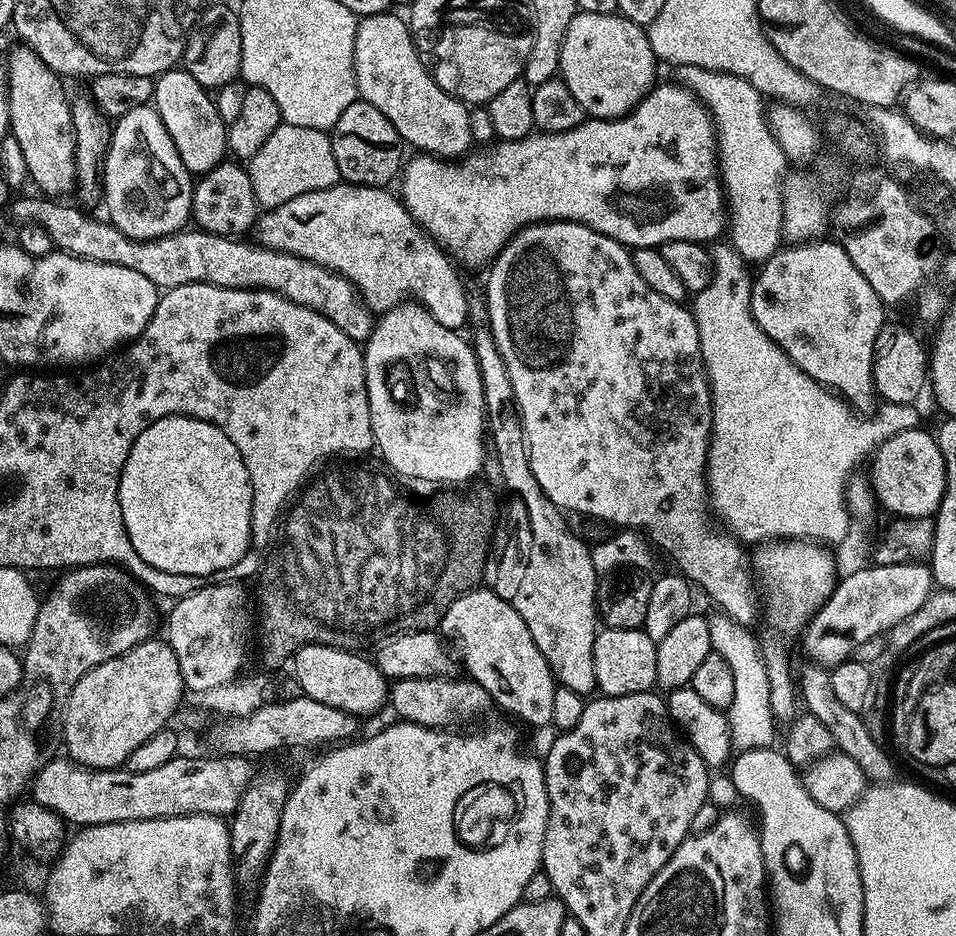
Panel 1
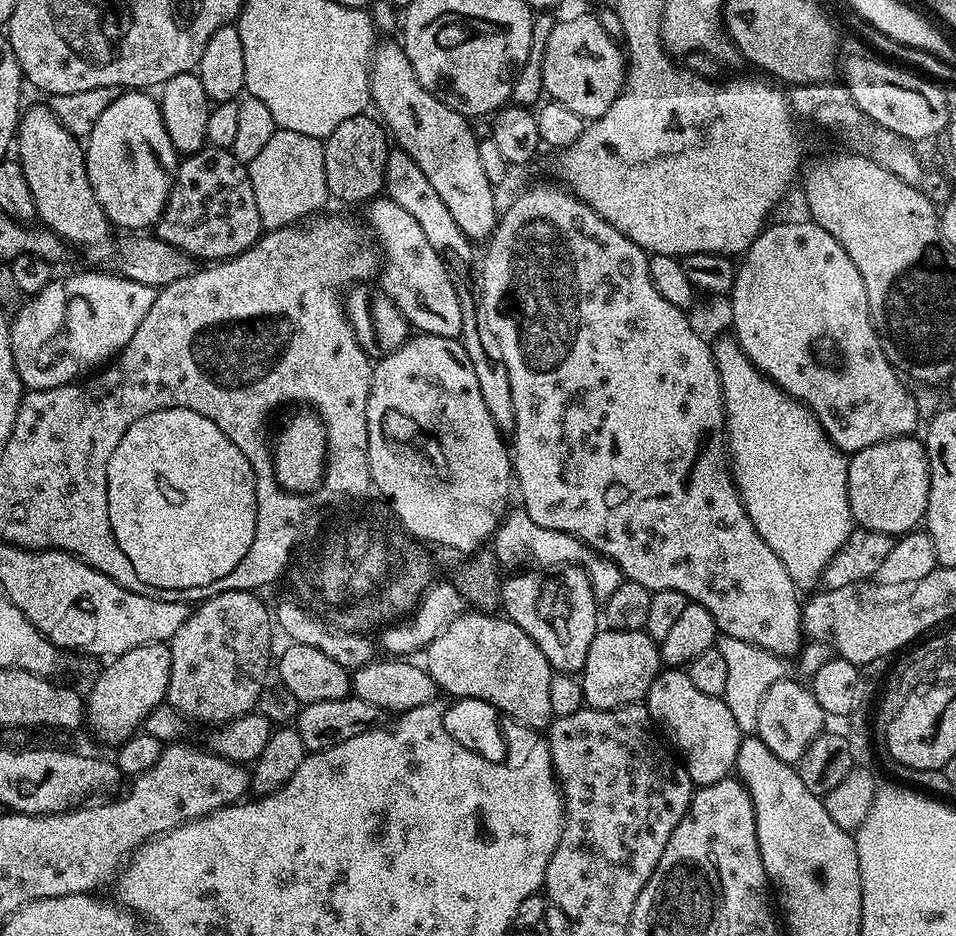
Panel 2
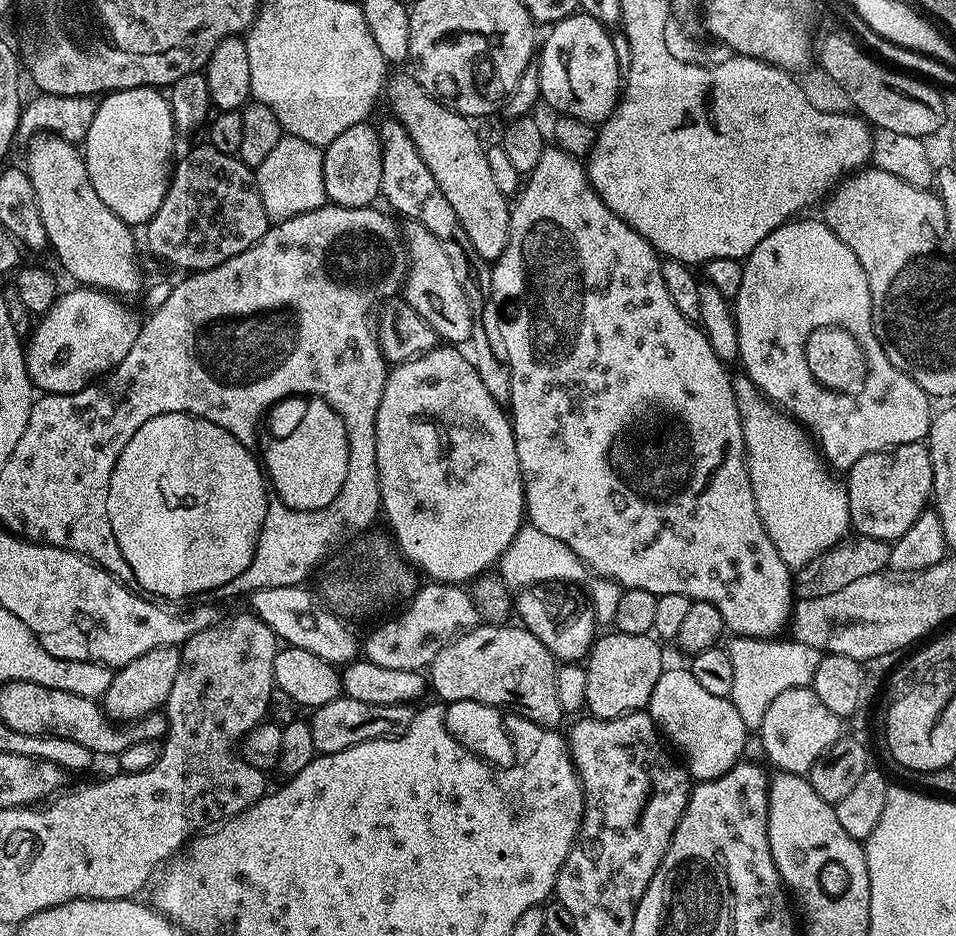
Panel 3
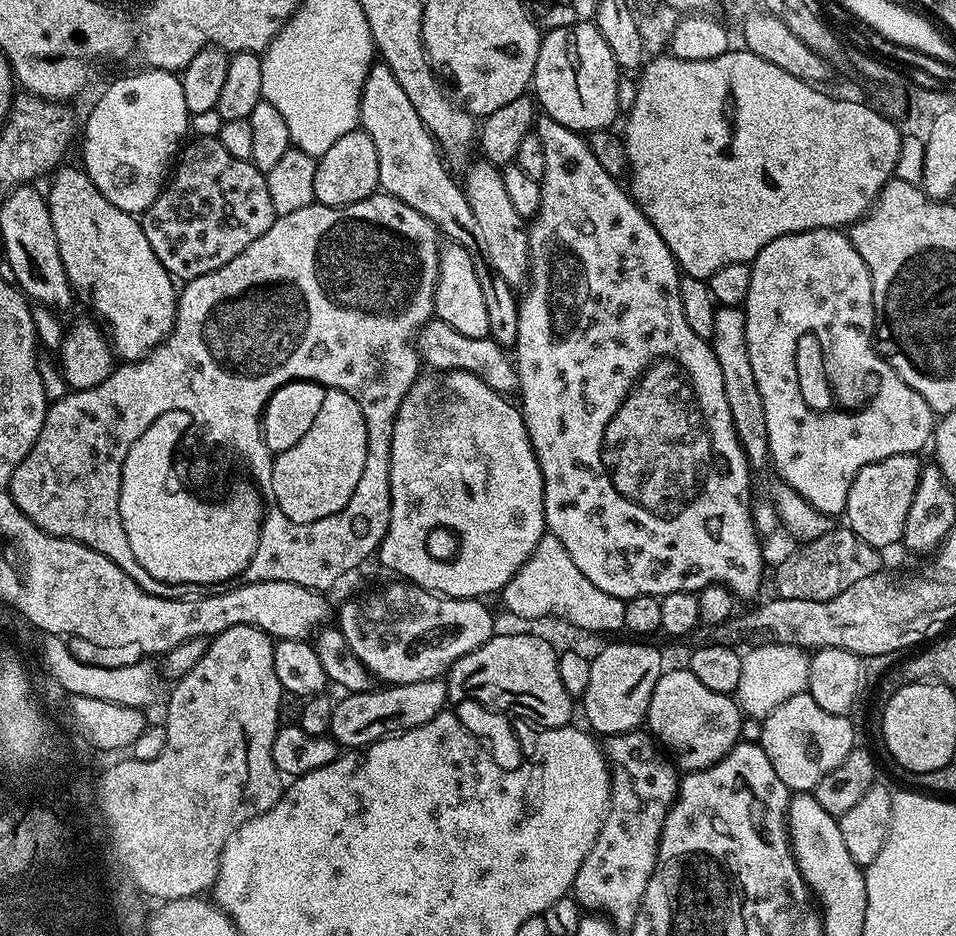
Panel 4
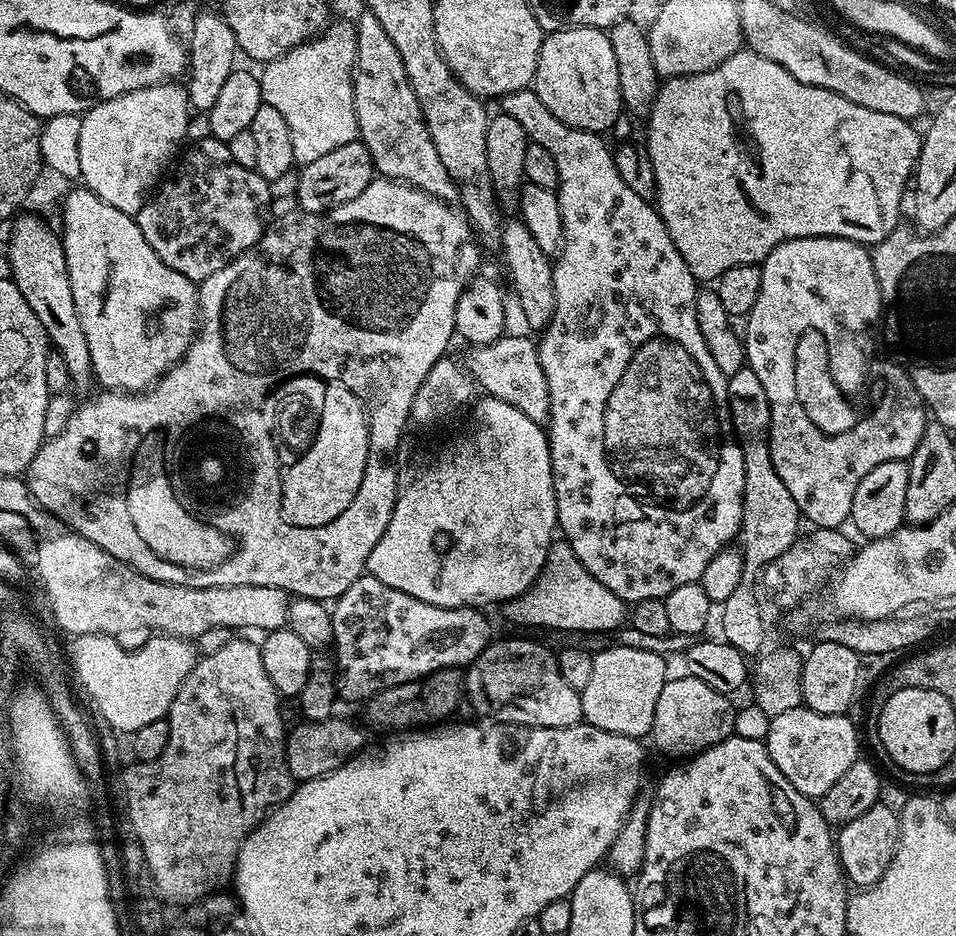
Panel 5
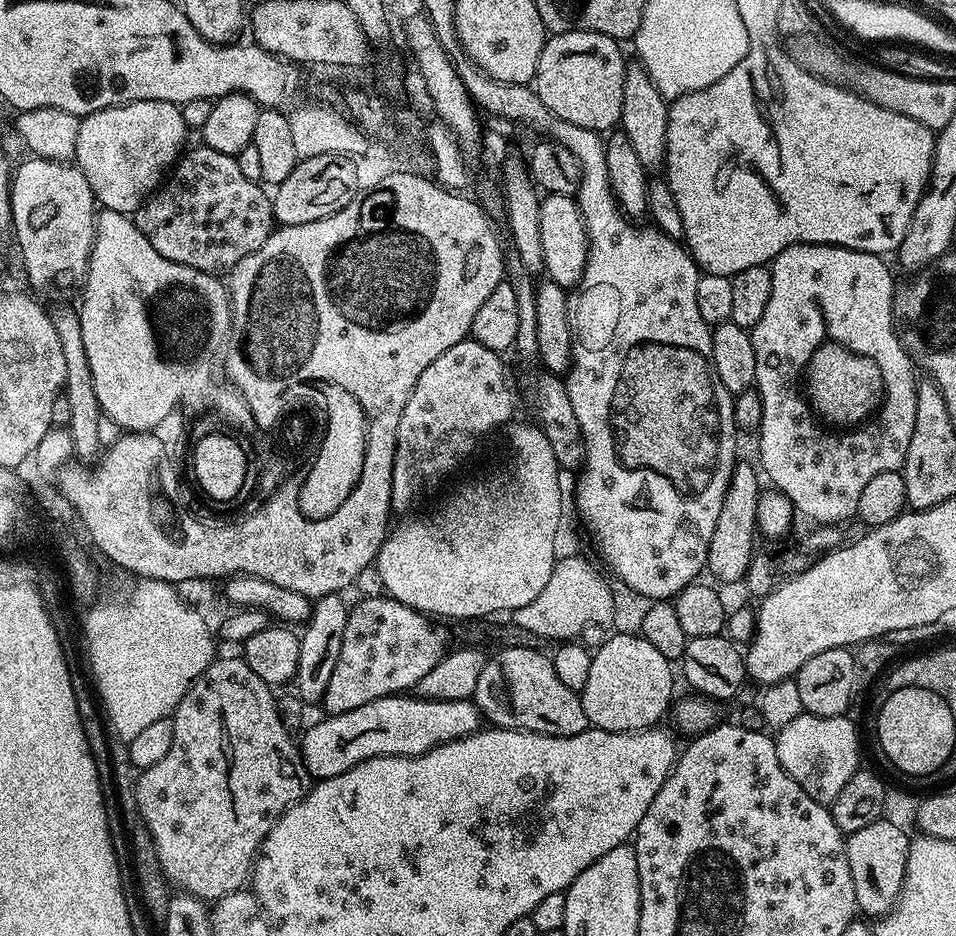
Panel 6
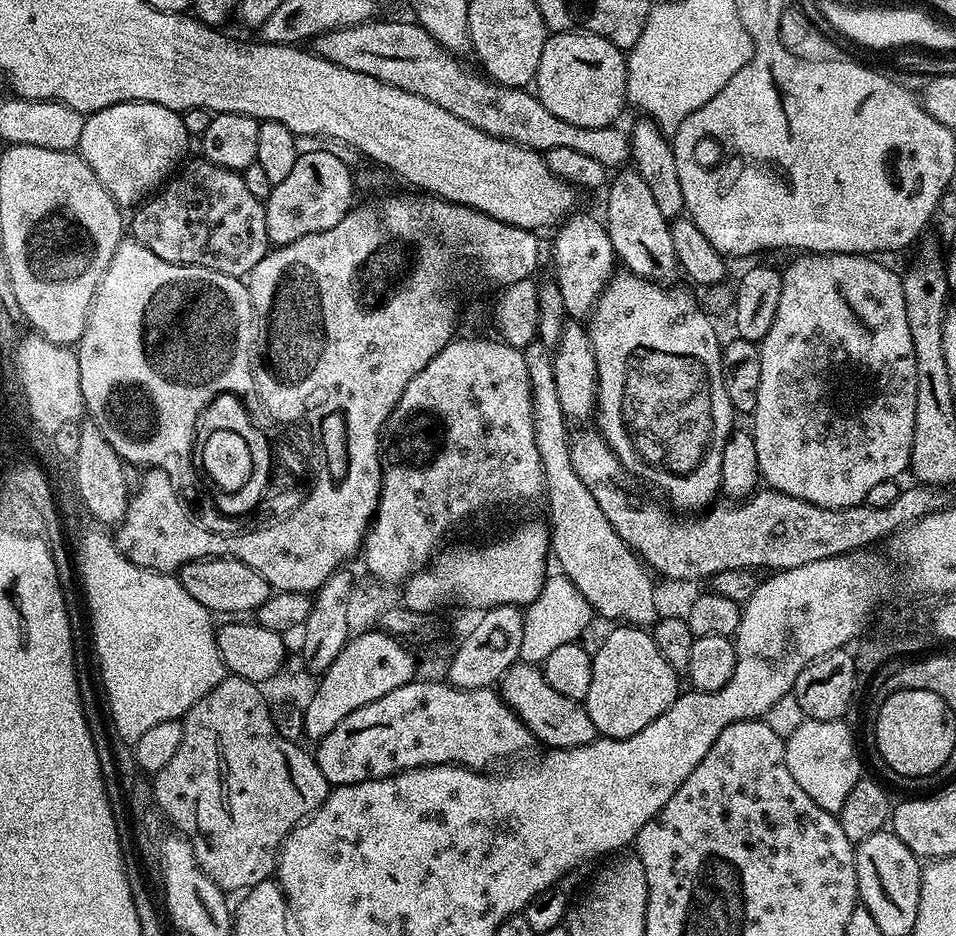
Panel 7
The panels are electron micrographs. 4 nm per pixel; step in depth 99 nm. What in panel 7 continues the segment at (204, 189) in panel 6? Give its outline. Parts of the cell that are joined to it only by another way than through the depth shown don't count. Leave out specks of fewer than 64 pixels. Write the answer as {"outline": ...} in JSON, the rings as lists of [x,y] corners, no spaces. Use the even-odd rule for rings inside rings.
{"outline":[[[197,158],[193,164],[187,164],[185,163],[159,191],[147,197],[131,213],[131,239],[146,246],[146,250],[158,254],[158,258],[166,262],[193,264],[218,270],[227,276],[247,277],[248,273],[254,270],[254,266],[258,266],[258,262],[262,262],[262,258],[270,251],[265,201],[250,194],[241,173],[231,172],[230,169],[211,164],[203,158]]]}

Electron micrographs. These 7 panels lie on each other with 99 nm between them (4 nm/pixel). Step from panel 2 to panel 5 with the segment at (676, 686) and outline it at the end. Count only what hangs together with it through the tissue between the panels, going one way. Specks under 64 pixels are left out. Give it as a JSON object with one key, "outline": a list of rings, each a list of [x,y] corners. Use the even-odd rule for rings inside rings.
{"outline":[[[681,676],[665,681],[658,696],[650,733],[659,750],[668,756],[674,756],[672,758],[676,760],[695,756],[724,741],[726,737],[733,735],[736,724],[736,712],[729,695],[706,686],[693,676]]]}

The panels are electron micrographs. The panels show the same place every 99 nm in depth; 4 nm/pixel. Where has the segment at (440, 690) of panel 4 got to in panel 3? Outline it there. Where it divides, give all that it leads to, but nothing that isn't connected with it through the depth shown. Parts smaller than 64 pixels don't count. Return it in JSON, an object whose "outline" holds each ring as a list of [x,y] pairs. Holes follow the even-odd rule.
{"outline":[[[346,695],[326,702],[326,706],[315,709],[311,713],[310,723],[314,734],[314,746],[321,756],[346,750],[350,746],[358,746],[367,740],[383,740],[393,736],[401,736],[411,726],[417,709],[409,704],[383,704],[374,706],[370,702],[358,702]]]}

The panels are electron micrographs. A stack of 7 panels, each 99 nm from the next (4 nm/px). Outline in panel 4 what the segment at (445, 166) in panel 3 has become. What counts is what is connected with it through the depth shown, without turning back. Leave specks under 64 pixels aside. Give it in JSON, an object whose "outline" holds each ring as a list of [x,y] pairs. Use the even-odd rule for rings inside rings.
{"outline":[[[476,158],[476,161],[469,166],[464,180],[462,176],[462,187],[466,202],[470,204],[470,210],[474,212],[474,219],[478,222],[478,230],[482,230],[484,253],[490,262],[490,266],[501,280],[513,286],[520,286],[528,279],[528,231],[525,217],[520,216],[518,210],[514,210],[510,198],[506,195],[506,186],[502,182],[500,173],[501,169],[497,165],[491,164],[489,160]]]}

